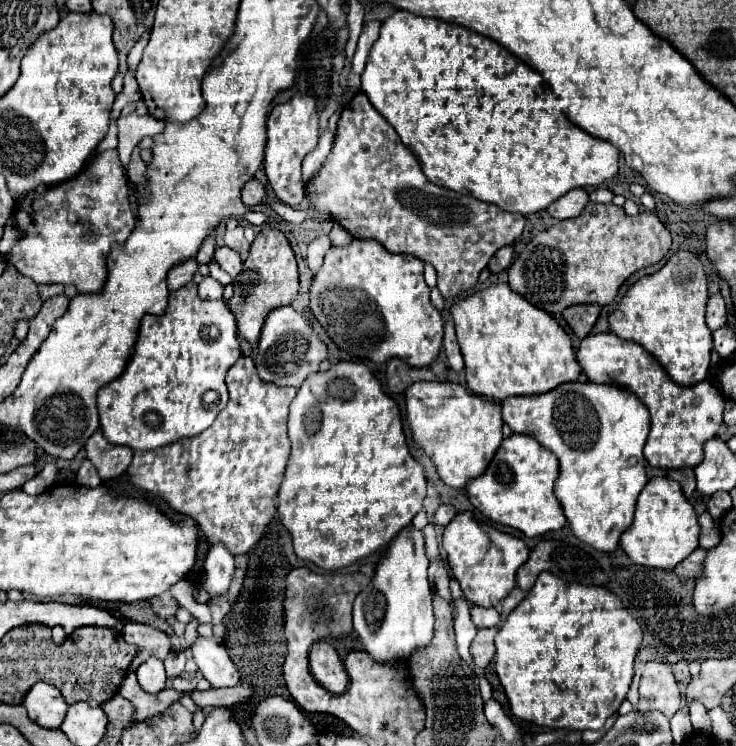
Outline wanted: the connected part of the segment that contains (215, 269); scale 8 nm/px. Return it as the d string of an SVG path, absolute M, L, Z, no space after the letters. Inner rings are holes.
M211 260L211 262L209 262L209 268L211 268L211 276L213 276L221 286L227 286L227 284L231 284L231 282L233 282L233 278L231 278L227 272L223 272L223 270L215 264L215 260Z

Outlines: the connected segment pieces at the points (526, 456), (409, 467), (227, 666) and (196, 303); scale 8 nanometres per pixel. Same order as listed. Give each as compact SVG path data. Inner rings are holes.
M513 434L503 440L487 472L467 484L471 504L489 520L511 526L529 538L561 530L567 524L565 512L553 492L559 476L559 460L527 434Z
M337 362L327 372L315 372L311 376L307 376L307 380L301 384L297 396L291 402L289 438L291 438L291 458L289 458L289 464L287 464L283 484L281 484L279 494L277 494L277 512L279 512L281 524L291 532L295 554L301 560L313 562L323 570L337 570L337 568L343 568L343 566L351 566L353 562L357 562L357 560L377 552L379 548L387 546L389 540L395 536L395 532L399 532L399 528L409 526L413 516L419 512L419 508L423 504L423 498L425 498L423 466L407 450L407 440L405 440L405 434L403 434L399 406L383 392L381 382L373 376L373 372L365 364Z
M199 636L199 640L191 646L191 652L203 678L211 684L211 688L239 684L239 672L235 664L231 662L221 640Z
M189 282L179 290L171 292L169 308L163 316L143 318L139 328L139 340L125 372L97 392L99 420L105 438L111 444L129 446L133 450L153 450L171 444L179 438L201 434L205 428L213 424L213 420L229 400L225 374L237 362L239 356L241 356L241 344L237 338L235 316L229 312L223 300L215 300L215 302L201 300L195 282ZM127 428L137 428L141 436L133 440L127 434Z

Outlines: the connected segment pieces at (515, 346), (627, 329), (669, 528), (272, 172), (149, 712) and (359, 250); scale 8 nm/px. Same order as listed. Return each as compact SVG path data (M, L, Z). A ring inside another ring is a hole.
M491 284L457 302L451 314L465 358L467 386L473 394L503 402L509 396L545 394L557 384L577 382L581 376L567 332L547 312L511 292L509 284Z
M675 252L667 264L657 270L655 274L649 274L641 280L637 280L629 292L623 296L623 300L617 304L617 308L609 316L611 332L621 336L623 340L637 342L643 346L657 362L663 366L663 370L669 374L669 378L679 386L691 386L701 380L705 380L709 362L711 362L711 330L705 324L705 306L707 306L707 278L701 260L691 252Z
M655 478L649 480L643 492L639 494L635 520L631 528L623 532L621 548L635 564L671 572L693 550L699 548L699 534L699 518L695 514L695 508L685 500L681 486L669 478Z
M297 92L287 102L277 104L269 114L267 130L269 130L269 140L265 148L265 160L263 160L265 176L283 204L297 206L305 198L301 162L317 146L317 138L319 138L319 114L317 114L315 100L307 94Z
M127 672L127 676L121 680L119 694L125 696L135 706L135 716L139 722L159 712L165 712L171 704L179 702L179 698L183 696L183 692L177 692L173 688L165 688L159 694L149 694L137 684L137 678L133 672Z
M355 240L347 246L331 246L325 262L311 280L311 312L329 338L345 352L373 362L401 358L419 368L431 364L443 342L443 318L429 300L429 286L423 280L423 262L411 254L391 254L375 240Z

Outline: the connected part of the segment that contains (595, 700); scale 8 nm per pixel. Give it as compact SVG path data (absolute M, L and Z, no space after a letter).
M543 572L525 600L507 616L495 636L495 672L507 694L511 714L519 720L563 730L599 730L627 696L633 678L633 660L641 646L641 628L621 606L617 596L599 586L569 584Z

